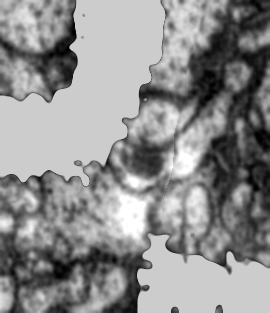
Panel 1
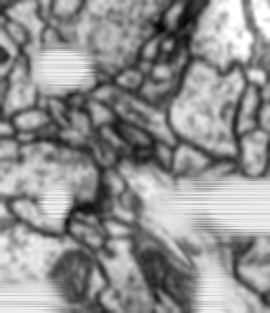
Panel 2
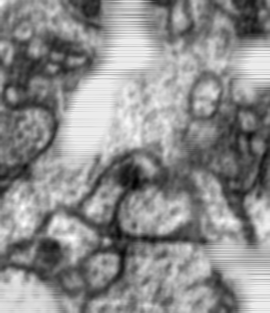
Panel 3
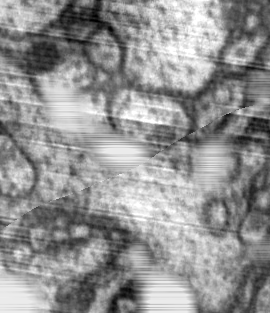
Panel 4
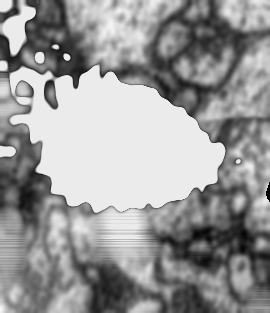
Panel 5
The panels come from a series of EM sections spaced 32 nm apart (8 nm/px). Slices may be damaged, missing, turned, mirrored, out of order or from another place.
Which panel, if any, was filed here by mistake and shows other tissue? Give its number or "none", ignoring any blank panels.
2

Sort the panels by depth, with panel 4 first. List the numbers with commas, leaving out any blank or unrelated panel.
4, 3, 1, 5

